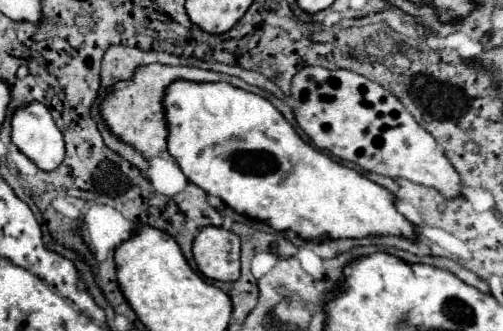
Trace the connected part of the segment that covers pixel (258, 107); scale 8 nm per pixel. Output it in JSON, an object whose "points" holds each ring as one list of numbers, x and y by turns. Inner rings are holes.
{"points":[[176,79,166,87,162,105,168,127,168,153,176,159,190,183,198,185,208,195,222,199,226,207,260,219,276,231,290,229,304,241,320,241,322,235,332,239,360,239,368,235,414,237,414,225,396,211,390,191,306,143,280,111,260,95,232,87,226,81,196,83]]}

